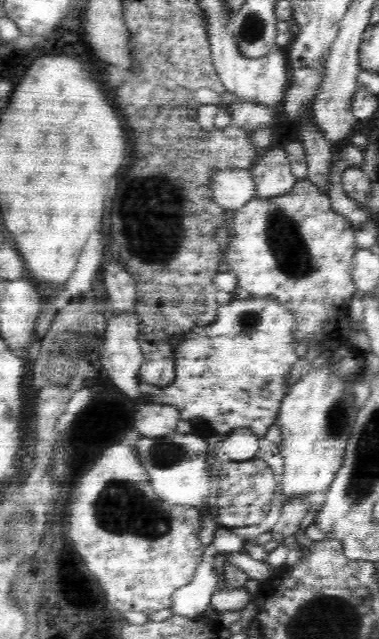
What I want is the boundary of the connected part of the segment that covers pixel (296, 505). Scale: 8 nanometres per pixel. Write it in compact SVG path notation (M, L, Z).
M322 492L321 494L305 495L305 497L293 497L293 499L285 501L278 522L270 530L273 543L282 545L281 543L287 537L295 537L300 533L299 525L301 525L302 519L309 509L318 508L324 497L325 493Z

